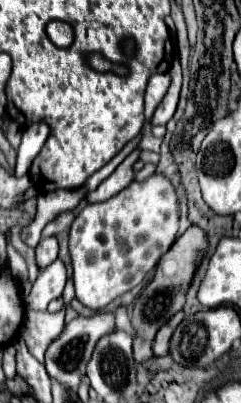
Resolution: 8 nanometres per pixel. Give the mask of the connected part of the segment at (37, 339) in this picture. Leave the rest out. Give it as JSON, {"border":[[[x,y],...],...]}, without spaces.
{"border":[[[65,307],[57,313],[43,313],[43,311],[25,311],[25,327],[21,327],[21,337],[27,343],[29,353],[43,363],[45,351],[49,343],[63,331]]]}

